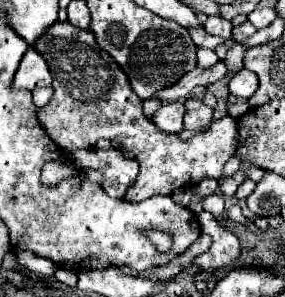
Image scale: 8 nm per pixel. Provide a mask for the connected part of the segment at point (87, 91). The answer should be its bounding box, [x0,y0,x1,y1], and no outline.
[33,21,237,203]

